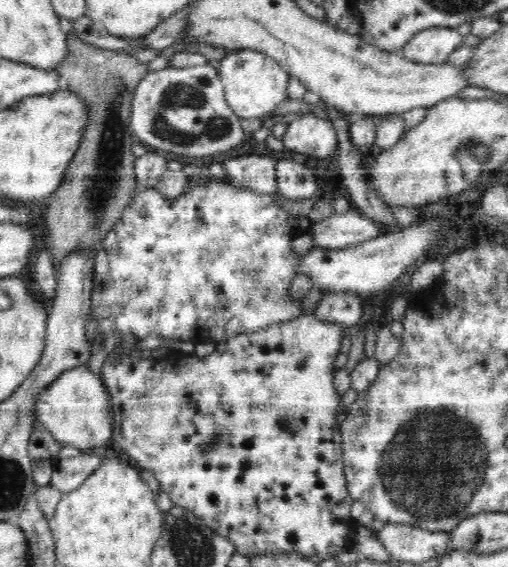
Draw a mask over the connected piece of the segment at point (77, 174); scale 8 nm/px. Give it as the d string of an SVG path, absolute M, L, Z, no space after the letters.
M70 32L67 38L68 55L55 71L60 74L60 88L68 89L82 96L86 104L88 122L83 132L83 139L75 157L68 164L64 173L64 181L54 194L50 194L43 203L43 216L46 227L47 251L52 256L54 269L60 267L67 256L95 253L94 248L101 245L113 225L120 219L123 211L129 206L138 193L136 176L134 171L135 156L131 151L132 144L136 141L130 127L130 115L132 115L132 96L141 79L148 73L148 64L143 63L131 54L123 54L106 49L96 48L82 40L78 40L76 34Z

